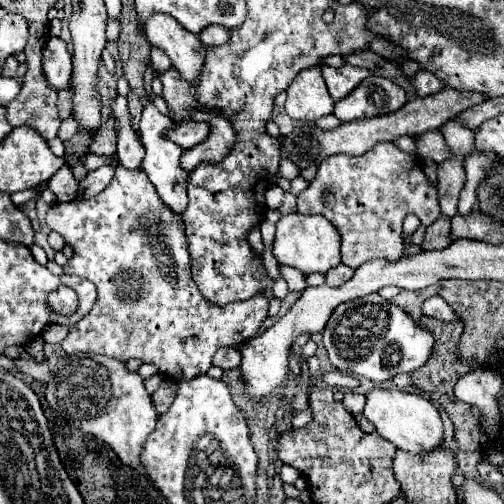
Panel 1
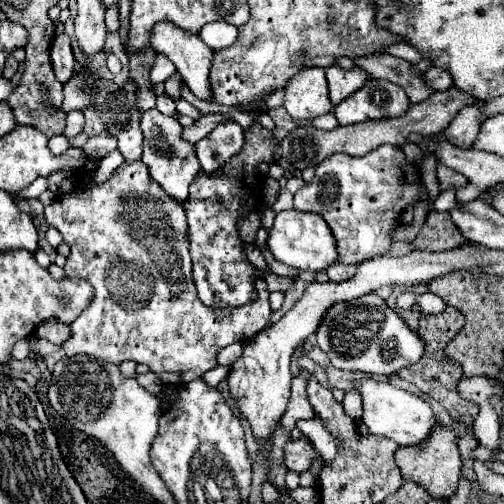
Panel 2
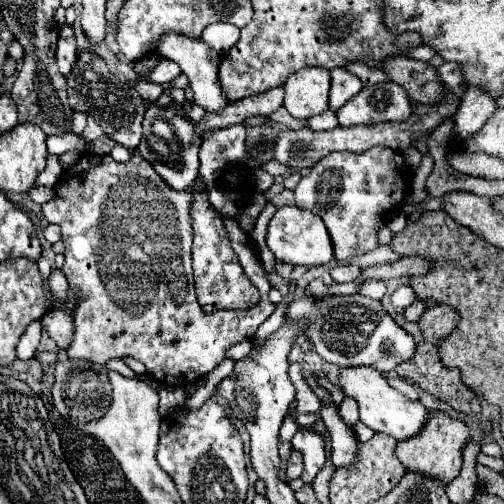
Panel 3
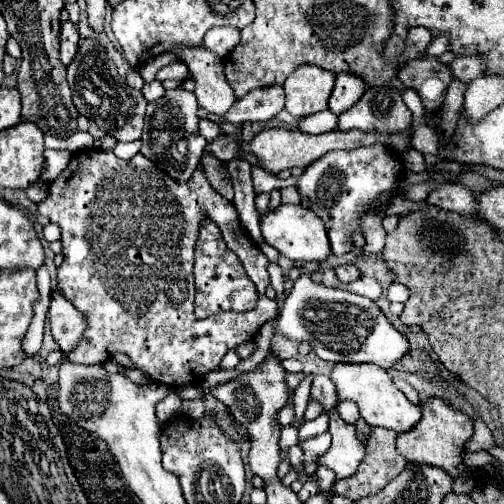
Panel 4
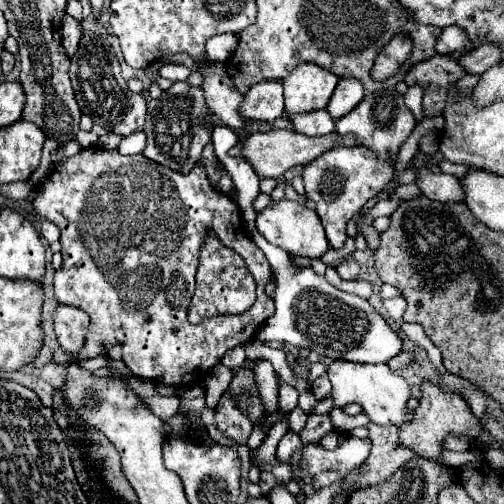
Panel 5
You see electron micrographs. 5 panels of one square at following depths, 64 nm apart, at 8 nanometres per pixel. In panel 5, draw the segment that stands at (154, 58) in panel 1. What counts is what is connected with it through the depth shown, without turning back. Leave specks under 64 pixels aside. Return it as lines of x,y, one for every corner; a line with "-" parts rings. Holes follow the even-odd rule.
166,64
158,70
160,78
170,78
170,80
186,80
190,76
190,68
178,66
178,64

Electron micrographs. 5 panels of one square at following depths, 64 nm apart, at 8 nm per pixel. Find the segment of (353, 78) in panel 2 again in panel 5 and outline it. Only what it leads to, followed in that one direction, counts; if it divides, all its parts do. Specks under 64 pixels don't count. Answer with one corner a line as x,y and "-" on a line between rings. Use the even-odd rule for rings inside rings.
340,78
340,82
338,82
326,110
330,112
330,116
334,120
338,120
344,114
348,114
362,98
364,98
364,86
360,84
360,80

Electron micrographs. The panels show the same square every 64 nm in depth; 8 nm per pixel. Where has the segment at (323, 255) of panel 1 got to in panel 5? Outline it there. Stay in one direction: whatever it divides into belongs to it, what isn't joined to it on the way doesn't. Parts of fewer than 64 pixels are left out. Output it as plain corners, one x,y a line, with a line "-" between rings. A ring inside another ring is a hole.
280,200
272,202
264,212
258,214
256,226
260,234
272,242
274,246
280,246
290,256
304,256
304,258
320,258
328,250
328,240
324,234
324,226
314,210
308,210
306,206
292,202
292,200

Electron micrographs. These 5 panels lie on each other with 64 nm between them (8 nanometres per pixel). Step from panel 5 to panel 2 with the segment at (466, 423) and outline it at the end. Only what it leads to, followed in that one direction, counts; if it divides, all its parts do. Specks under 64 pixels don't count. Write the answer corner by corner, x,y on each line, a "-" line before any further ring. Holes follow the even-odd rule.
442,426
432,432
432,436
420,444
420,448
398,448
396,450
396,466
400,468
400,474
404,480
420,484
432,498
448,500
456,494
458,478
460,478
460,452
458,452
458,432
444,430

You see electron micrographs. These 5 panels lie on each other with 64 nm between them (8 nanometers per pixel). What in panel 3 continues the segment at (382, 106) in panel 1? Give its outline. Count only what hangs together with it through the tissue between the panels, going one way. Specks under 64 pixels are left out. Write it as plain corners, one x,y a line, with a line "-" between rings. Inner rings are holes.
380,82
378,86
364,86
338,112
340,126
378,124
406,120
412,114
410,100
402,86
394,82

